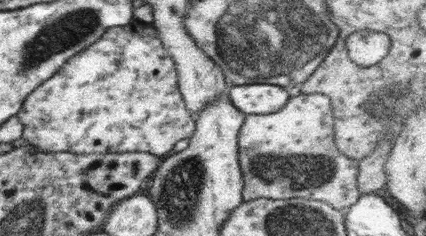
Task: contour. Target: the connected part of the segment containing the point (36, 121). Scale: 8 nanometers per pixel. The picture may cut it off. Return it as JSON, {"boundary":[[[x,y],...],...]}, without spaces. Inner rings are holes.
{"boundary":[[[133,20],[129,25],[107,31],[103,38],[76,54],[25,97],[16,115],[23,124],[25,143],[53,153],[145,152],[165,157],[179,141],[191,138],[196,129],[196,117],[187,109],[178,88],[175,62],[152,25]]]}

